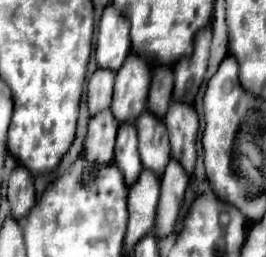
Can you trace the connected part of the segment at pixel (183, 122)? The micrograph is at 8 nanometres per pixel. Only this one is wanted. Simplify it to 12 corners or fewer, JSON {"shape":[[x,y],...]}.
{"shape":[[172,100],[164,116],[172,154],[192,174],[198,114]]}

